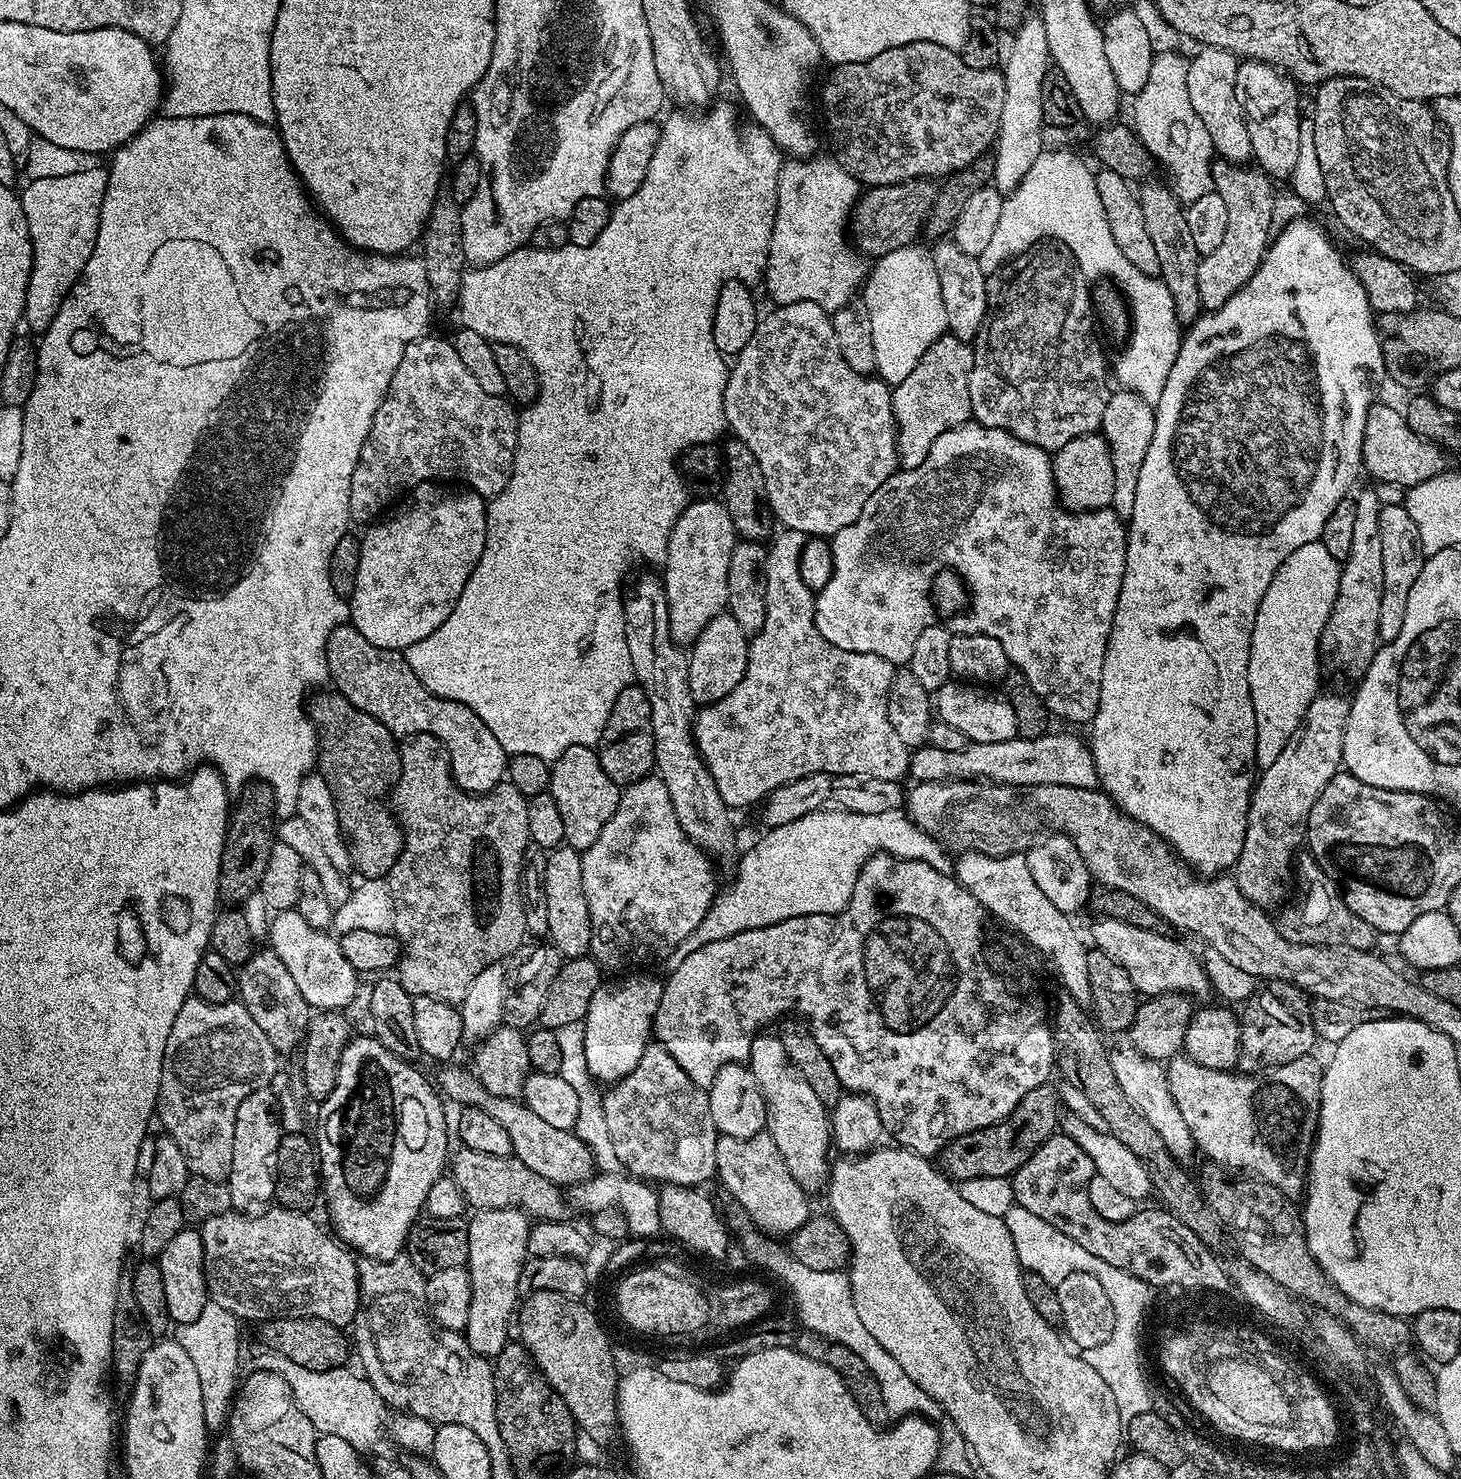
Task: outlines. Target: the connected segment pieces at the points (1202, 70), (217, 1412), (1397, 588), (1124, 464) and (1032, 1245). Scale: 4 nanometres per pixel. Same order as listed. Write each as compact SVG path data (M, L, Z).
M1201 47L1196 57L1188 60L1186 70L1186 94L1190 94L1190 106L1194 106L1194 114L1202 118L1202 126L1206 126L1206 134L1210 134L1212 151L1221 160L1234 164L1244 164L1252 160L1252 147L1250 146L1250 130L1246 126L1244 107L1236 97L1236 66L1238 57L1225 49L1214 47Z
M209 1302L202 1314L194 1318L194 1322L179 1325L178 1328L182 1350L186 1350L190 1362L194 1362L194 1370L198 1370L198 1386L202 1390L202 1414L209 1430L225 1427L238 1392L236 1375L240 1372L240 1327L241 1321L230 1314L230 1310Z
M1385 503L1380 509L1378 526L1382 530L1382 607L1378 609L1378 634L1381 641L1390 642L1398 638L1398 630L1402 630L1406 601L1410 599L1410 589L1418 574L1422 574L1426 557L1418 538L1418 526L1414 526L1414 518L1410 518L1403 503Z
M1127 390L1113 391L1106 402L1099 431L1102 433L1112 455L1114 482L1112 483L1113 512L1122 518L1131 517L1134 510L1134 490L1138 490L1138 470L1146 459L1146 450L1150 450L1150 438L1154 438L1156 414L1153 405L1137 392Z
M1017 1204L1012 1205L1002 1219L1014 1241L1019 1262L1025 1271L1037 1273L1052 1285L1060 1284L1072 1273L1090 1273L1098 1278L1101 1285L1104 1285L1104 1268L1111 1268L1112 1265L1083 1249L1078 1242L1074 1242L1072 1238L1067 1238L1066 1234L1050 1226L1045 1219Z

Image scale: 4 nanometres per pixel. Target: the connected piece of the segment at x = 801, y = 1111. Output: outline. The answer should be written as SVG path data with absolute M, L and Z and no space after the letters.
M761 1034L752 1042L750 1067L758 1082L758 1090L762 1090L762 1098L766 1102L766 1131L774 1138L782 1158L787 1160L790 1174L809 1194L819 1193L816 1184L823 1189L830 1175L828 1151L832 1152L832 1121L826 1105L814 1094L814 1089L806 1083L806 1078L790 1062L786 1054L786 1046L782 1046L779 1035Z

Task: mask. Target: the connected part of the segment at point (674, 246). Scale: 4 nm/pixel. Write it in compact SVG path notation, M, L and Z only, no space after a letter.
M713 103L699 114L676 110L668 121L663 121L660 145L650 160L642 186L638 186L630 198L619 201L613 207L606 230L598 234L593 244L578 246L569 242L565 248L558 250L538 250L525 246L506 254L506 258L493 264L469 267L460 283L459 323L474 330L474 334L482 334L489 342L513 344L524 352L537 371L540 392L536 400L519 413L510 478L503 490L487 501L486 546L478 566L474 566L446 622L442 622L434 634L426 634L422 642L414 642L414 646L406 649L406 655L410 670L414 670L418 682L422 682L428 692L474 710L474 714L478 714L478 718L490 726L490 734L502 742L504 751L512 756L538 754L538 758L551 762L570 750L570 746L599 745L606 718L610 718L610 710L614 710L614 701L618 699L618 694L622 694L622 690L633 683L624 622L620 618L612 620L612 608L608 605L608 568L624 572L628 564L659 565L663 561L664 555L668 553L674 524L690 503L690 489L682 475L678 458L683 457L690 448L711 444L725 435L724 395L730 364L714 342L714 310L724 282L743 280L752 286L764 272L764 284L768 287L768 296L773 300L773 305L814 302L831 314L853 303L855 296L852 295L861 291L870 271L865 257L849 241L849 245L844 241L844 232L846 236L850 228L852 210L862 195L860 181L855 180L840 165L839 160L827 160L819 155L815 158L792 158L787 161L789 164L780 168L782 156L771 138L764 134L760 141L756 141L740 136L735 110L728 104L720 103Z

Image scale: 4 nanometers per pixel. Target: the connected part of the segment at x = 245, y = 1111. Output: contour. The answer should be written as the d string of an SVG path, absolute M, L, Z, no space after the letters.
M253 1094L246 1097L238 1106L238 1114L234 1114L234 1154L230 1162L230 1174L226 1183L230 1190L232 1207L236 1210L252 1210L255 1209L252 1208L255 1204L267 1205L276 1195L276 1161L274 1157L282 1135L280 1113L276 1109L278 1100L275 1095L260 1095Z

